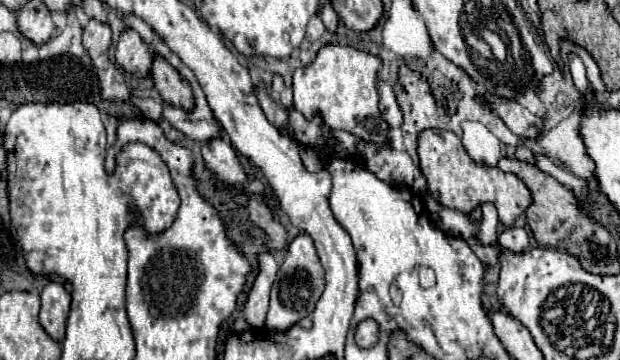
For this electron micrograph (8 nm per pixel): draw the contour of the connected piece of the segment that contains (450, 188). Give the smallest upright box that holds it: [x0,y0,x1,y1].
[418,129,532,227]

